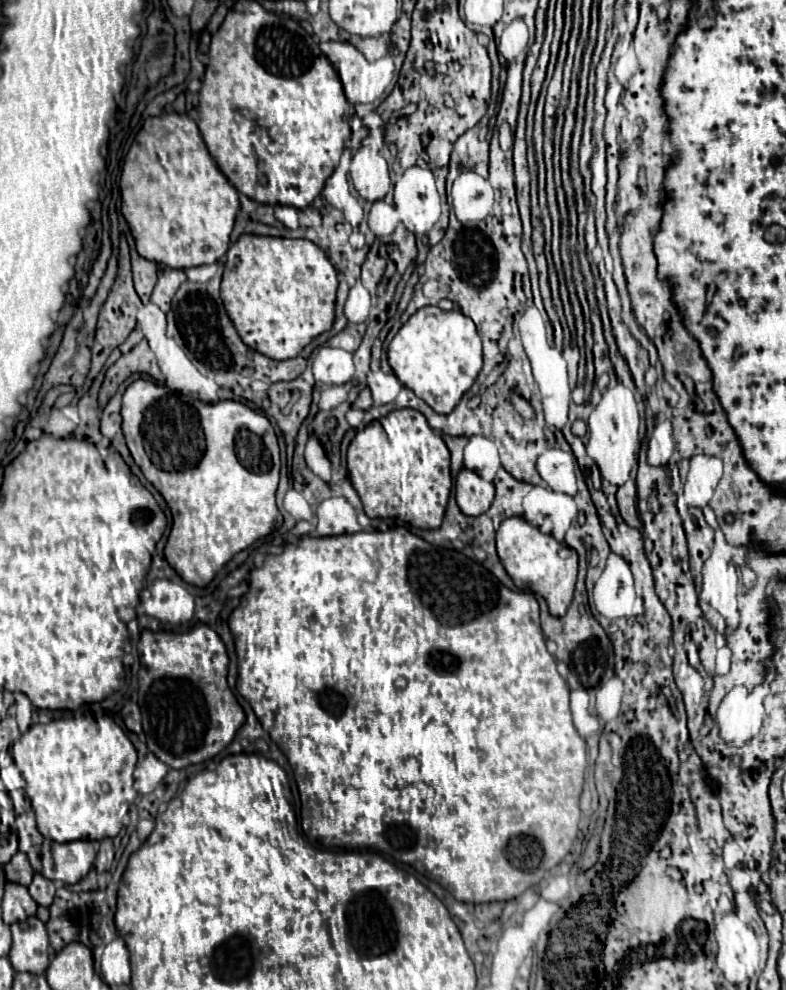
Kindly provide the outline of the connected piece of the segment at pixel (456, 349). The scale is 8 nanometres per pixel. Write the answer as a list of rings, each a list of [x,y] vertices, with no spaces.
[[[424,306],[398,330],[388,346],[388,360],[398,380],[434,412],[450,414],[482,370],[482,342],[474,322],[460,310]]]

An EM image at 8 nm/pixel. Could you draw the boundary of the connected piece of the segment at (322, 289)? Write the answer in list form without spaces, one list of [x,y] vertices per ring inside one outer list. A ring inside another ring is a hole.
[[[242,234],[238,242],[234,242],[226,252],[220,298],[242,342],[268,358],[274,360],[296,358],[304,350],[304,346],[308,346],[318,334],[330,330],[334,324],[336,292],[338,292],[338,272],[330,264],[324,250],[320,250],[310,240]]]

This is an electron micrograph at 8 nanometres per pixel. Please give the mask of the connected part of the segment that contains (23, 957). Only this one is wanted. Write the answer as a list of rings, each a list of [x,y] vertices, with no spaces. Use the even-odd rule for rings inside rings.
[[[32,916],[12,924],[12,948],[8,954],[16,972],[44,974],[48,968],[48,936],[44,924]]]

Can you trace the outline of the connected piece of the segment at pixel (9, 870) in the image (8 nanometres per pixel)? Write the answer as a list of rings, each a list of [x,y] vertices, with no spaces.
[[[24,852],[14,854],[12,860],[4,866],[4,870],[6,870],[8,882],[16,882],[16,884],[22,884],[22,886],[28,886],[32,882],[32,876],[34,876],[34,870],[32,870]]]

